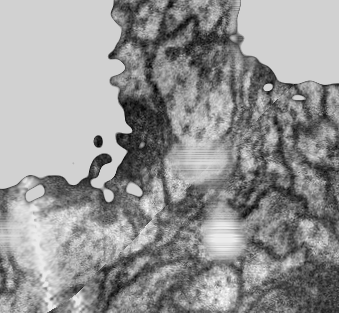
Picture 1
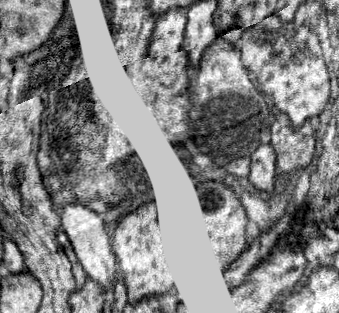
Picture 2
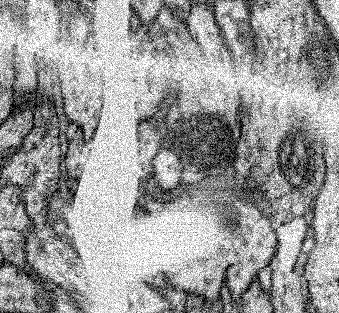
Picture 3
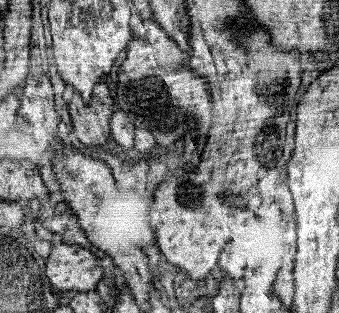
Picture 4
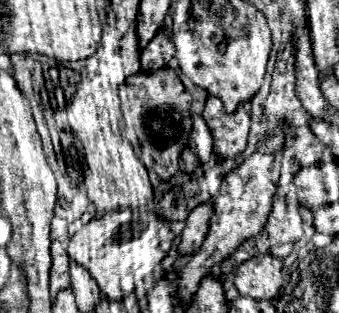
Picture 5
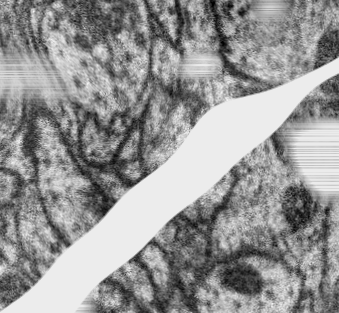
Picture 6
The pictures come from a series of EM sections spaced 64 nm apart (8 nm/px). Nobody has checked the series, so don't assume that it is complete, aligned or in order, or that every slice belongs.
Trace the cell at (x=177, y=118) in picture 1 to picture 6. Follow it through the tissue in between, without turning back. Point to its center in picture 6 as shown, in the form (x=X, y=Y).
(x=114, y=13)

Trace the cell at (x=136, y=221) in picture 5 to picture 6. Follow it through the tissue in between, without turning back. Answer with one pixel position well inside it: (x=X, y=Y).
(x=240, y=299)

